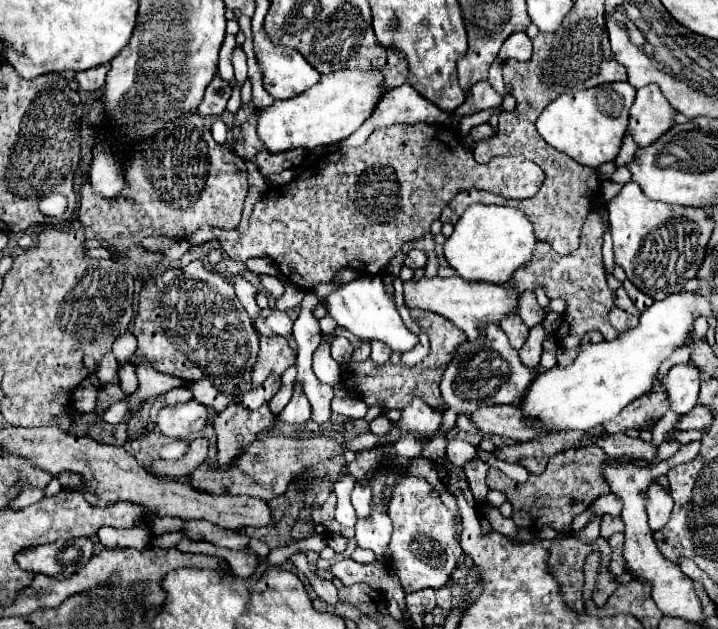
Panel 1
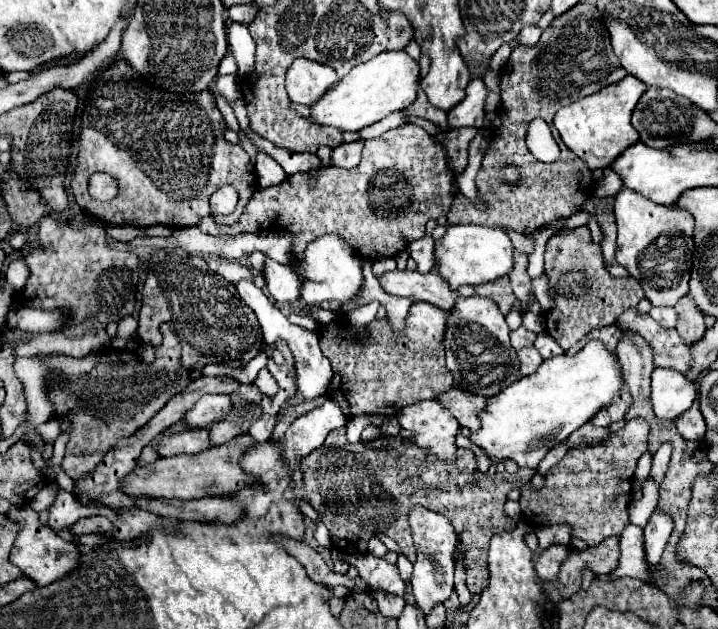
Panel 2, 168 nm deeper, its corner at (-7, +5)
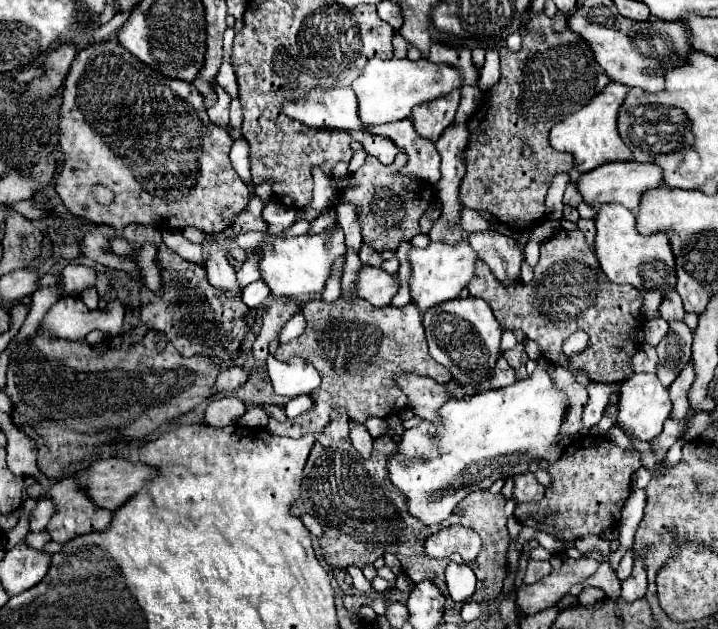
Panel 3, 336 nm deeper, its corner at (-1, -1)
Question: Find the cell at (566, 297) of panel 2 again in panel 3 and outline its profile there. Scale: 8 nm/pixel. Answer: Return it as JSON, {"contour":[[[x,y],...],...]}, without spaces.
{"contour":[[[558,230],[540,246],[540,260],[534,268],[534,280],[530,284],[502,286],[490,268],[478,260],[476,274],[468,290],[470,296],[482,298],[490,304],[502,328],[518,328],[526,334],[526,338],[538,342],[542,356],[550,362],[562,364],[566,360],[562,342],[572,332],[584,330],[590,340],[586,350],[572,356],[572,368],[586,370],[594,382],[622,382],[632,376],[630,358],[638,346],[628,342],[628,334],[642,322],[642,296],[634,286],[614,284],[606,278],[580,230]]]}

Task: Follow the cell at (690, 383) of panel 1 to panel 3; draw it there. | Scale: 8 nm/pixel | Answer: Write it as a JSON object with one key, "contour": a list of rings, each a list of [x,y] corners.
{"contour":[[[634,374],[630,380],[622,382],[620,388],[620,410],[618,410],[618,426],[626,432],[634,434],[640,440],[654,440],[660,432],[664,422],[672,412],[668,388],[662,386],[656,374]]]}

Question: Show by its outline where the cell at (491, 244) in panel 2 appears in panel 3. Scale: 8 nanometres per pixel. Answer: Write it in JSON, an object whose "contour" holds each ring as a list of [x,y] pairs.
{"contour":[[[460,240],[458,244],[442,244],[442,242],[430,242],[428,248],[412,248],[408,254],[412,274],[410,274],[410,292],[414,304],[426,312],[436,304],[442,304],[446,300],[454,300],[460,296],[460,290],[468,286],[468,282],[474,276],[476,268],[476,252],[470,248],[468,240]]]}

